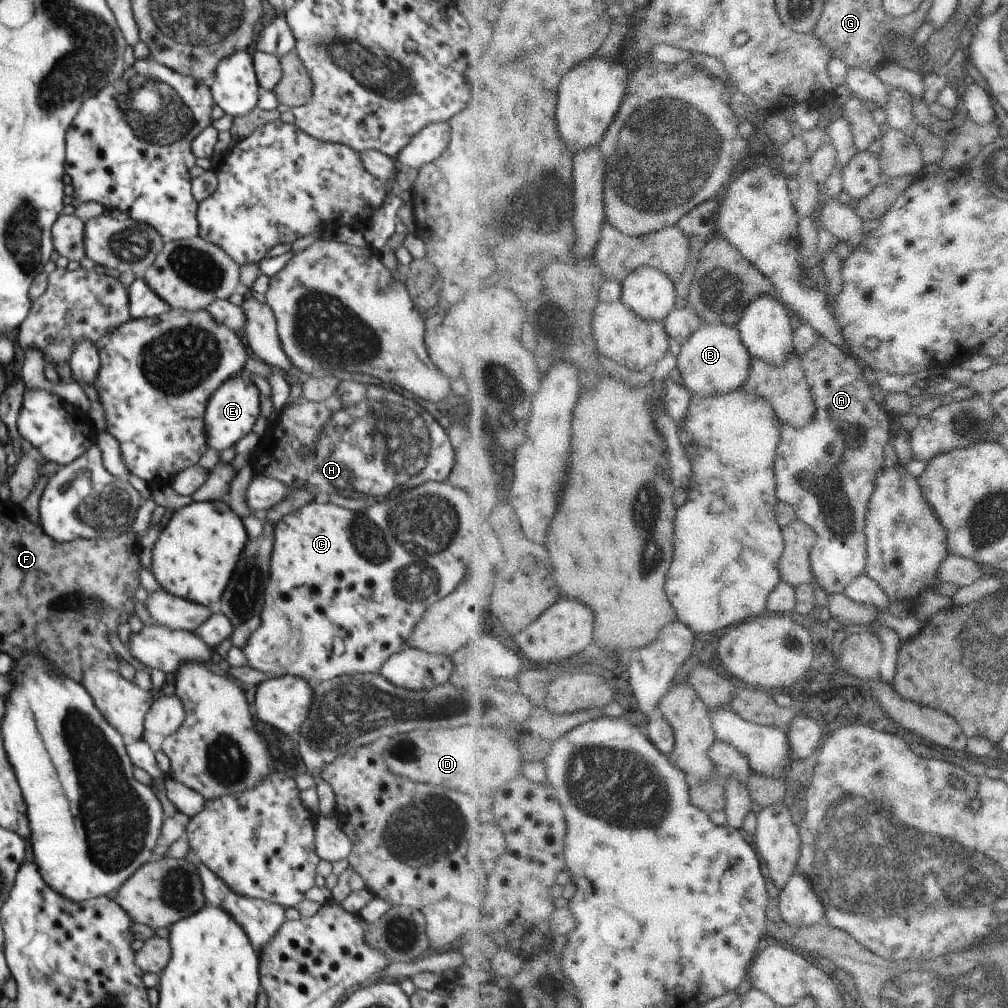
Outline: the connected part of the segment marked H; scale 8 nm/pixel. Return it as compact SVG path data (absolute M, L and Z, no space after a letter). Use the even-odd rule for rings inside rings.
M340 381L336 392L326 400L315 403L304 396L294 399L288 408L281 410L272 420L254 450L250 465L256 475L279 480L292 490L306 489L314 497L322 493L330 495L332 492L351 496L356 490L362 494L378 496L390 491L385 497L385 501L388 501L424 482L448 480L455 463L455 452L446 426L438 424L426 409L386 386L364 386L362 383L352 388L348 381ZM350 396L362 401L349 405ZM310 436L316 438L315 452L300 456L299 446L312 448L312 442L315 441L308 440Z

